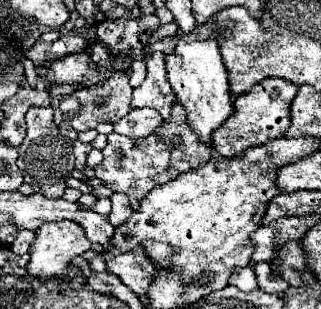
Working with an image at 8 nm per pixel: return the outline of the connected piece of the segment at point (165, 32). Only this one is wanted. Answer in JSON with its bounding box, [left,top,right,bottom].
[146,22,178,46]

